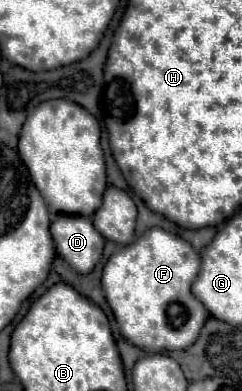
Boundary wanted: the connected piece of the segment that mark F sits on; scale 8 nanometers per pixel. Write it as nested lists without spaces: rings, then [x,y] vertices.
[[[152,227],[144,231],[134,243],[122,247],[118,253],[114,253],[102,271],[102,289],[106,295],[106,301],[118,321],[120,333],[136,347],[156,353],[156,351],[176,351],[176,349],[188,349],[196,339],[198,333],[208,319],[208,311],[204,305],[190,293],[190,285],[194,283],[200,269],[200,255],[192,249],[188,241],[182,237],[164,231],[160,227]]]

